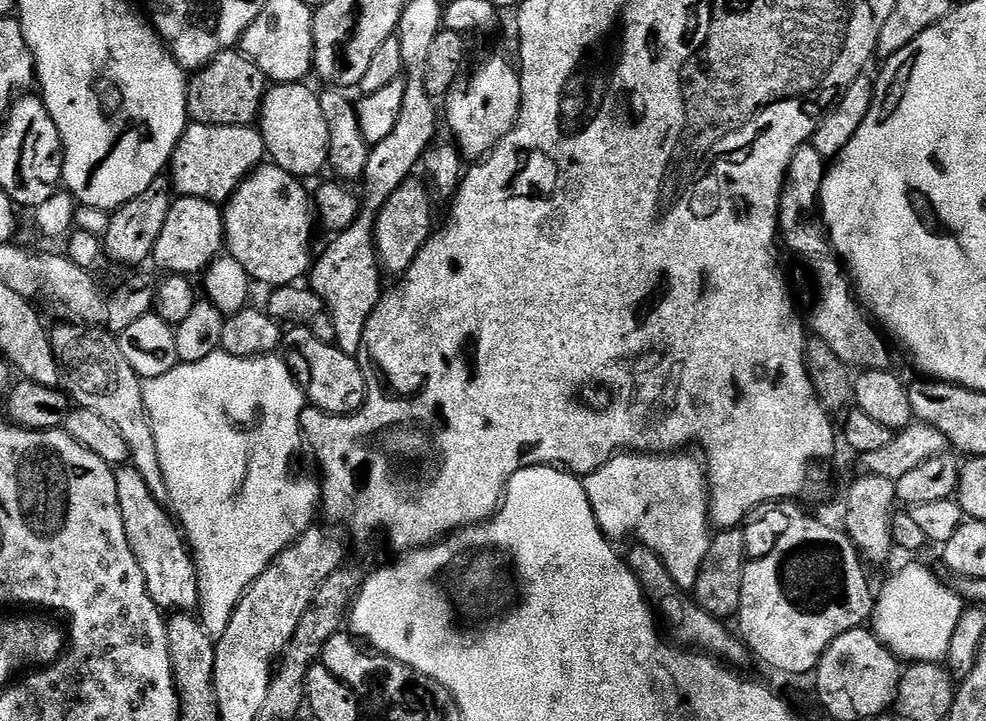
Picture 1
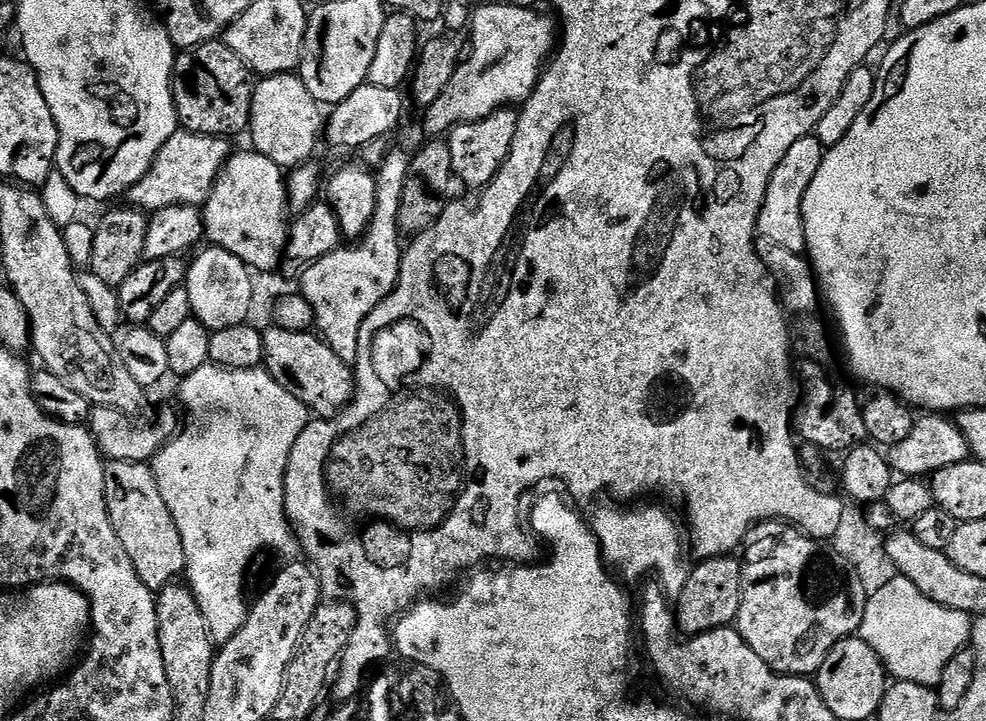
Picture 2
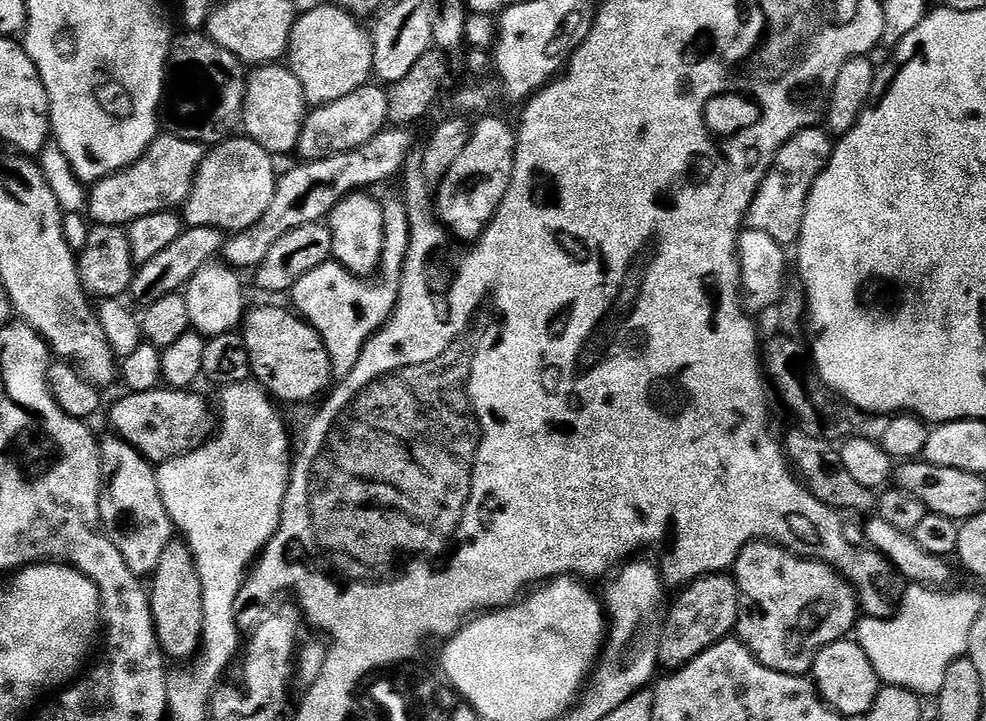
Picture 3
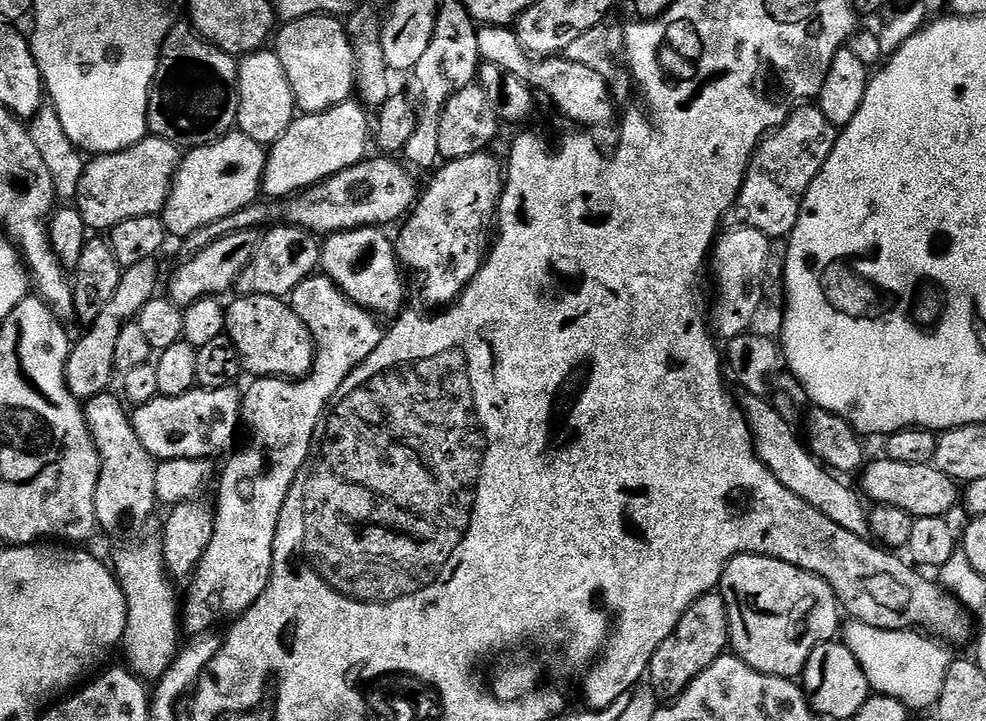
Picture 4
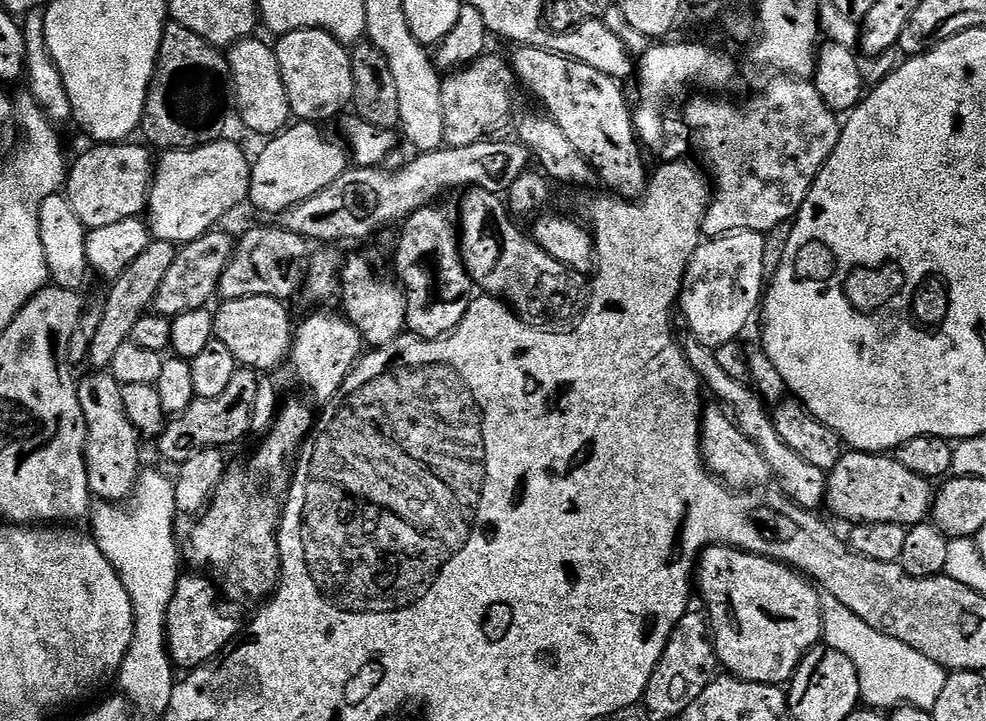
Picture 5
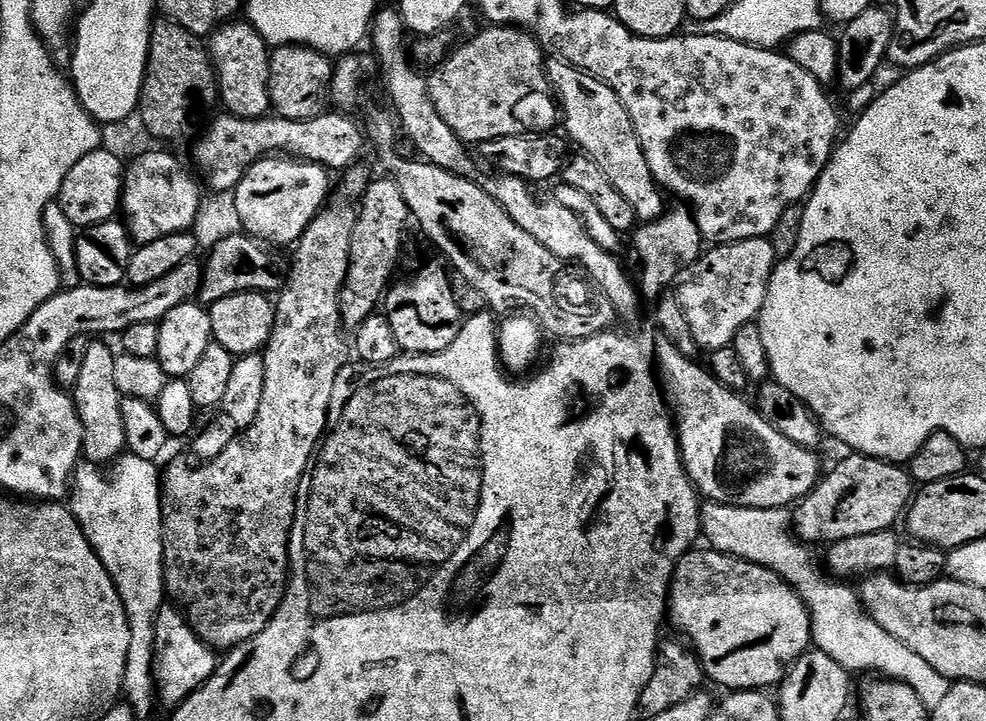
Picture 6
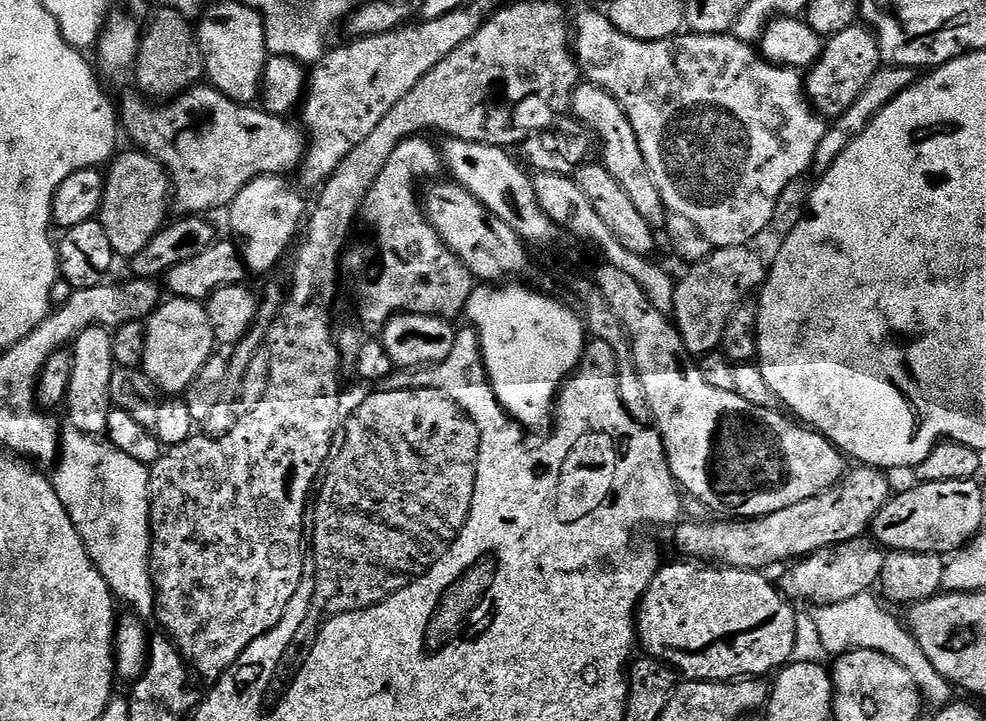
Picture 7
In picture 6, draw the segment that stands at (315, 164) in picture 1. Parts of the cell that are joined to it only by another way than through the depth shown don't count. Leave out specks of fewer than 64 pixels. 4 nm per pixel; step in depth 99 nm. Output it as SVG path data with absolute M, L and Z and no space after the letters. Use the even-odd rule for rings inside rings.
M247 22L221 24L210 37L210 55L220 79L220 99L223 107L238 118L259 120L269 115L270 46Z

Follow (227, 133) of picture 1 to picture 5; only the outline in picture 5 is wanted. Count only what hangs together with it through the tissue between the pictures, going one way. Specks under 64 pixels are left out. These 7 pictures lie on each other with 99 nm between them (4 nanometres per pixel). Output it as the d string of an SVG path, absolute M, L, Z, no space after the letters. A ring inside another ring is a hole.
M100 142L89 152L71 161L66 181L66 197L86 229L111 226L122 218L140 216L148 206L148 189L152 187L154 156L143 143Z

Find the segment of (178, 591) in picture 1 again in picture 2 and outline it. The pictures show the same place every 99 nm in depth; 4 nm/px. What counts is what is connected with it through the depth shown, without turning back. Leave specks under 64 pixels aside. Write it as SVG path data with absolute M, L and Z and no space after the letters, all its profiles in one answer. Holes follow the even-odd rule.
M108 460L104 465L104 485L110 522L118 534L118 542L122 542L126 554L130 554L134 570L138 570L138 578L142 578L148 588L159 590L183 577L186 565L182 538L151 467L129 460Z

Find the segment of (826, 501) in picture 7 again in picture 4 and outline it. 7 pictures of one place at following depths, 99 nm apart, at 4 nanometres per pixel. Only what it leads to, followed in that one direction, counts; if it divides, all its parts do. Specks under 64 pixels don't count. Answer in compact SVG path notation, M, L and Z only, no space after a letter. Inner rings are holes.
M881 458L871 464L872 461L862 472L862 477L864 476L862 492L873 505L898 506L898 510L906 510L906 514L911 516L934 518L935 516L947 517L948 511L958 504L957 481L942 470L938 470L935 463L911 464Z

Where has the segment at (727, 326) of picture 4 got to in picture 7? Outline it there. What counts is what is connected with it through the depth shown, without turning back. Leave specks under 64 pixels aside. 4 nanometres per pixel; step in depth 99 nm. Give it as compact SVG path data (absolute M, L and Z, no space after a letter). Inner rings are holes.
M751 247L717 248L700 263L693 263L674 290L672 316L686 350L693 357L715 352L723 345L724 331L736 309L745 303L747 292L755 293L766 279L766 260Z

